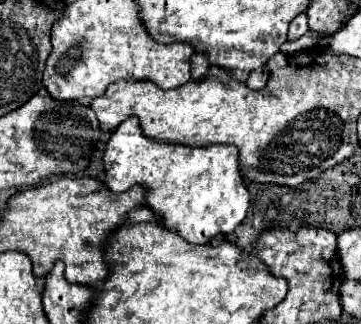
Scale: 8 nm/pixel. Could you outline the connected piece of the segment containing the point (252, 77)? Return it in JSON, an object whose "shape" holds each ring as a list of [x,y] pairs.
{"shape":[[[252,71],[246,81],[246,85],[252,90],[259,90],[266,86],[268,78],[269,73],[267,71]]]}

